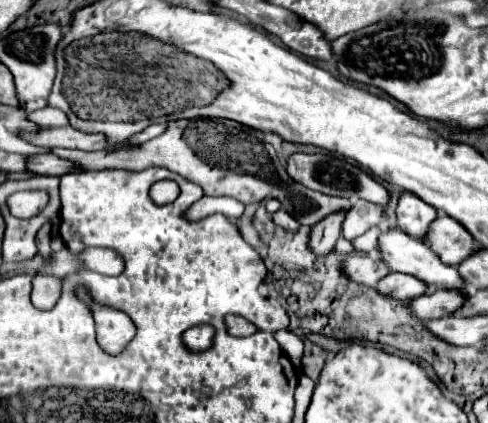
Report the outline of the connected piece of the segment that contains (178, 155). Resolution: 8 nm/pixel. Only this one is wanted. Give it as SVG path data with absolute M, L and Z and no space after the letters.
M194 118L194 120L176 120L170 122L168 130L144 142L138 148L120 148L116 152L76 152L66 148L52 148L52 152L66 160L76 160L88 170L144 170L144 168L168 168L186 180L200 184L206 196L230 196L242 204L258 204L268 198L280 200L286 212L292 212L300 224L314 226L322 218L338 210L350 210L352 204L348 198L320 194L306 188L304 184L294 182L284 162L278 158L272 144L266 142L260 130L248 128L234 120L224 118Z

